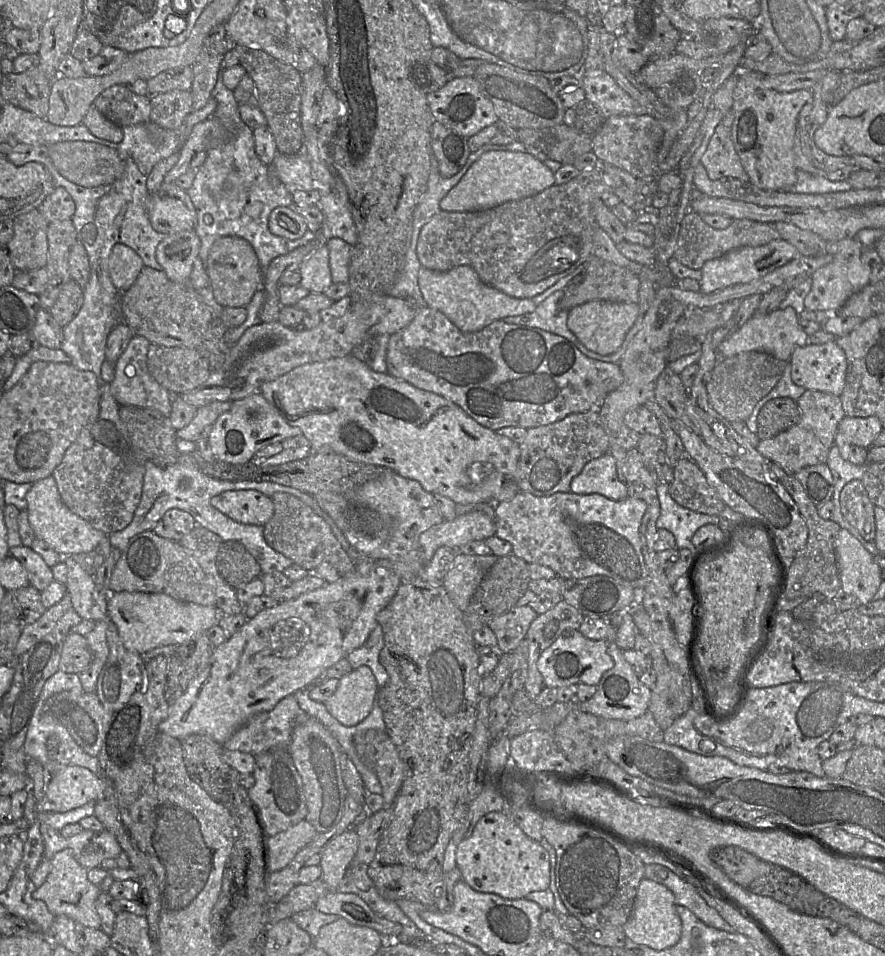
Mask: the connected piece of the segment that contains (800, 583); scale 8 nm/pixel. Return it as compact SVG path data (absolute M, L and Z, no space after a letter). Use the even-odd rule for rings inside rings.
M786 475L781 484L797 504L801 516L804 518L808 537L805 547L791 560L786 587L786 598L789 600L800 597L812 597L814 594L821 594L825 601L833 601L841 590L839 571L836 560L834 542L841 527L832 520L822 519L817 508L806 495L802 485L795 475Z

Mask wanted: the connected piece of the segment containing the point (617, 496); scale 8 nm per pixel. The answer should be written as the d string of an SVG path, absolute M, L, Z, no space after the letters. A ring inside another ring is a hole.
M606 453L599 458L589 461L579 475L571 482L571 492L575 494L601 494L611 500L624 500L628 497L627 485L619 478L616 460L611 453Z

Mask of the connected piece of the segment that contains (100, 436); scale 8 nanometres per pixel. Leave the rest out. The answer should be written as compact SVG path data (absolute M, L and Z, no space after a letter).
M99 382L94 414L51 474L63 503L105 534L121 531L132 521L141 500L148 460L132 442L119 410L120 405L111 393L110 383L103 382L100 385Z

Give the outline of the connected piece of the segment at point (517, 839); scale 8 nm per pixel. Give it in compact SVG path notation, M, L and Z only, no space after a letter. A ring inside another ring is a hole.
M508 807L481 817L471 836L458 844L455 856L461 880L478 892L494 893L505 899L520 899L528 893L549 888L548 851L523 832L511 817Z

